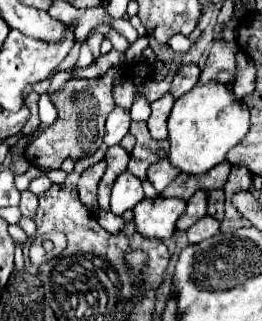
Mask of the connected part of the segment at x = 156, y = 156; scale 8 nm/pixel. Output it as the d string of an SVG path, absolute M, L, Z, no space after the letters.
M144 121L140 123L132 123L130 125L130 133L136 137L136 145L130 153L130 173L134 173L136 177L144 179L146 171L150 165L158 163L160 159L166 159L168 155L168 141L158 141L150 135L148 127Z

